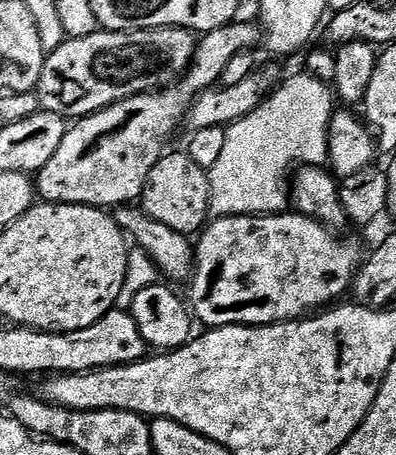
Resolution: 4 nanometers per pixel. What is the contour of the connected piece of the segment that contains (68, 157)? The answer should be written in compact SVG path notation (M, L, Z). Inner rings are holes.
M242 23L226 24L220 30L205 33L197 41L190 69L181 80L170 87L157 92L141 92L138 96L116 102L104 110L93 112L92 115L83 116L77 122L71 123L66 129L66 137L60 150L52 154L52 162L48 162L48 166L44 166L37 173L36 184L40 189L41 199L59 204L88 204L91 208L103 210L130 206L141 201L142 191L146 189L150 175L171 147L170 139L173 138L174 131L189 117L195 100L221 81L224 68L232 62L232 58L236 58L241 52L257 49L257 44L259 47L263 43L264 32L257 23Z

